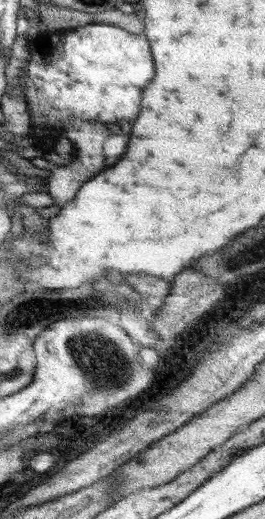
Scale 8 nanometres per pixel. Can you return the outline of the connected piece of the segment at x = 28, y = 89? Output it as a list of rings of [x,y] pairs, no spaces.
[[[90,22],[88,25],[83,25],[74,29],[67,29],[65,31],[53,31],[53,32],[41,32],[35,39],[32,39],[28,44],[28,61],[26,62],[24,71],[17,77],[17,81],[19,81],[19,85],[21,85],[21,90],[23,91],[27,110],[29,113],[30,123],[31,123],[31,133],[33,133],[34,145],[38,145],[38,142],[42,142],[42,140],[47,137],[47,135],[58,135],[56,139],[58,139],[61,135],[59,133],[59,123],[71,123],[71,121],[90,121],[90,122],[100,122],[100,123],[116,123],[122,119],[126,121],[133,122],[136,117],[138,117],[138,113],[140,113],[140,97],[142,97],[142,91],[144,91],[144,87],[152,81],[152,77],[156,77],[156,65],[154,65],[154,55],[152,55],[152,51],[150,51],[150,40],[143,33],[140,35],[136,35],[134,33],[130,33],[121,27],[116,27],[115,25],[104,25],[104,24],[95,24],[94,22]]]

